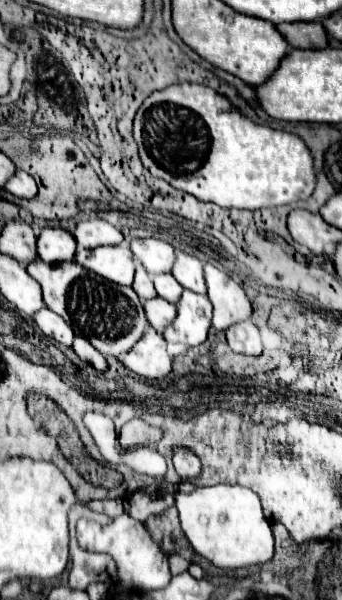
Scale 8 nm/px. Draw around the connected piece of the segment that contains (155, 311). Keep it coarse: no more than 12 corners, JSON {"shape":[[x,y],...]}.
{"shape":[[166,299],[144,303],[148,323],[162,333],[176,319],[176,305]]}

